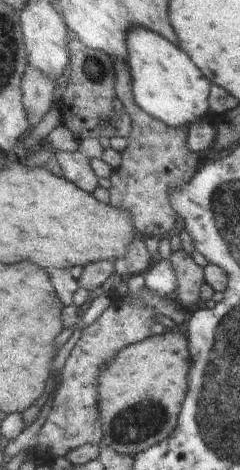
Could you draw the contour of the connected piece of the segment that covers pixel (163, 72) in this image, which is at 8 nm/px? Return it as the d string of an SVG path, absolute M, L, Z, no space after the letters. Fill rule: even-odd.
M144 26L128 30L127 47L130 51L126 60L132 76L133 98L146 114L172 128L191 125L209 116L211 82L180 47Z

